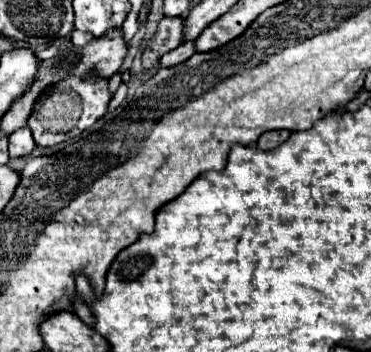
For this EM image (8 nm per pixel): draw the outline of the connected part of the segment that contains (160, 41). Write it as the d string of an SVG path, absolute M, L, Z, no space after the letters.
M164 17L160 21L158 33L154 35L148 49L176 49L183 38L184 19L181 17Z

